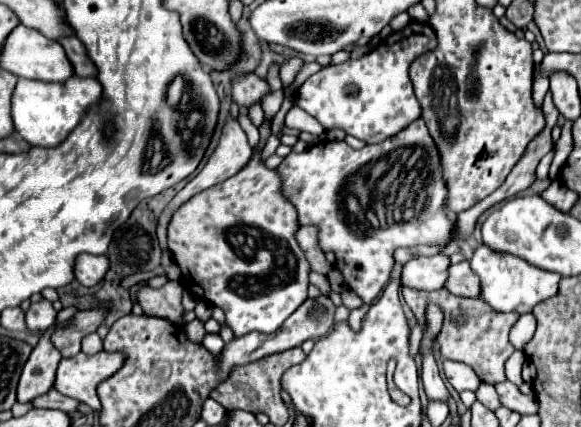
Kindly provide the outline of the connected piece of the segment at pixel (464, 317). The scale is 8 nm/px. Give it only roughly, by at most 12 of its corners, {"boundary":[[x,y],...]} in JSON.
{"boundary":[[403,288],[421,328],[425,310],[445,314],[441,358],[469,364],[483,382],[505,380],[515,352],[501,314],[479,298]]}

